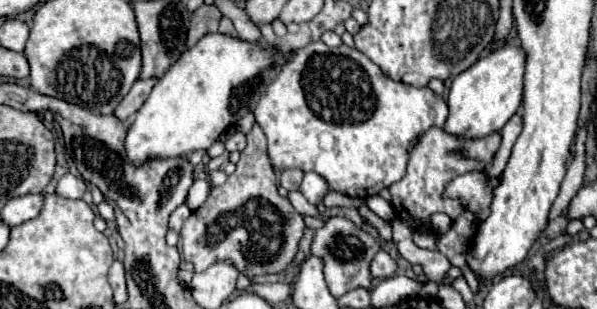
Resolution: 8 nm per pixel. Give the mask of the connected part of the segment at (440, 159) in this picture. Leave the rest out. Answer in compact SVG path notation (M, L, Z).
M433 127L419 135L417 143L409 151L407 169L401 181L393 183L389 187L391 191L391 205L395 209L395 215L401 219L421 219L421 231L431 231L429 227L429 215L435 211L447 213L451 219L459 217L463 213L461 203L457 199L441 199L441 191L449 179L455 179L457 175L463 175L465 171L483 171L487 165L491 165L497 149L501 143L501 135L493 133L489 139L457 139L455 135L445 135L439 127Z

